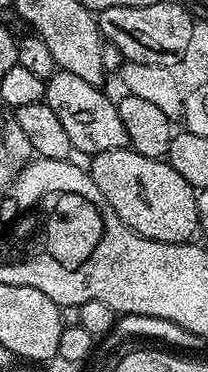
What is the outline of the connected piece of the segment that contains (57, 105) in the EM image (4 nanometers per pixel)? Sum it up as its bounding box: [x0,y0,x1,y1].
[43,70,129,156]

